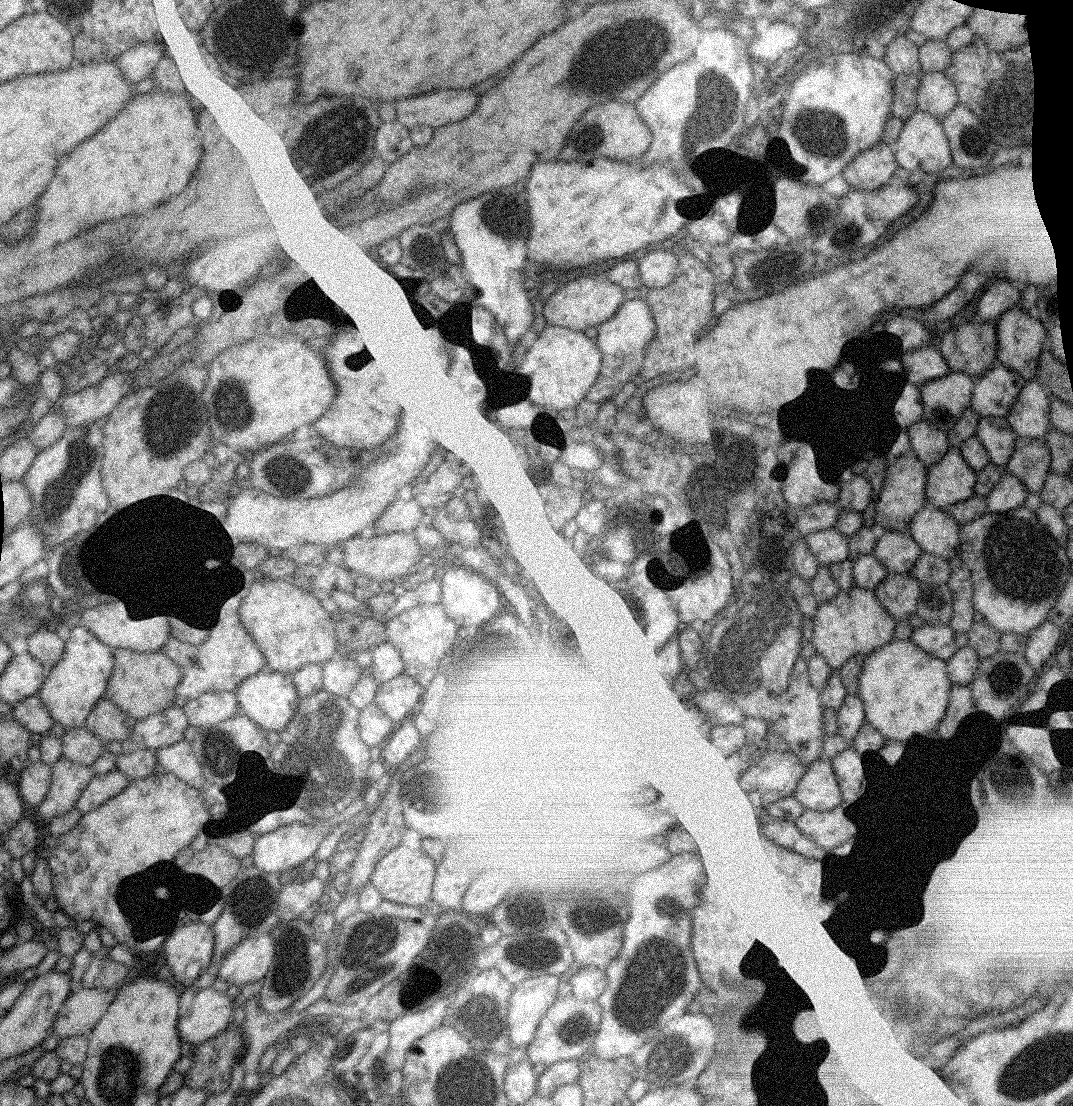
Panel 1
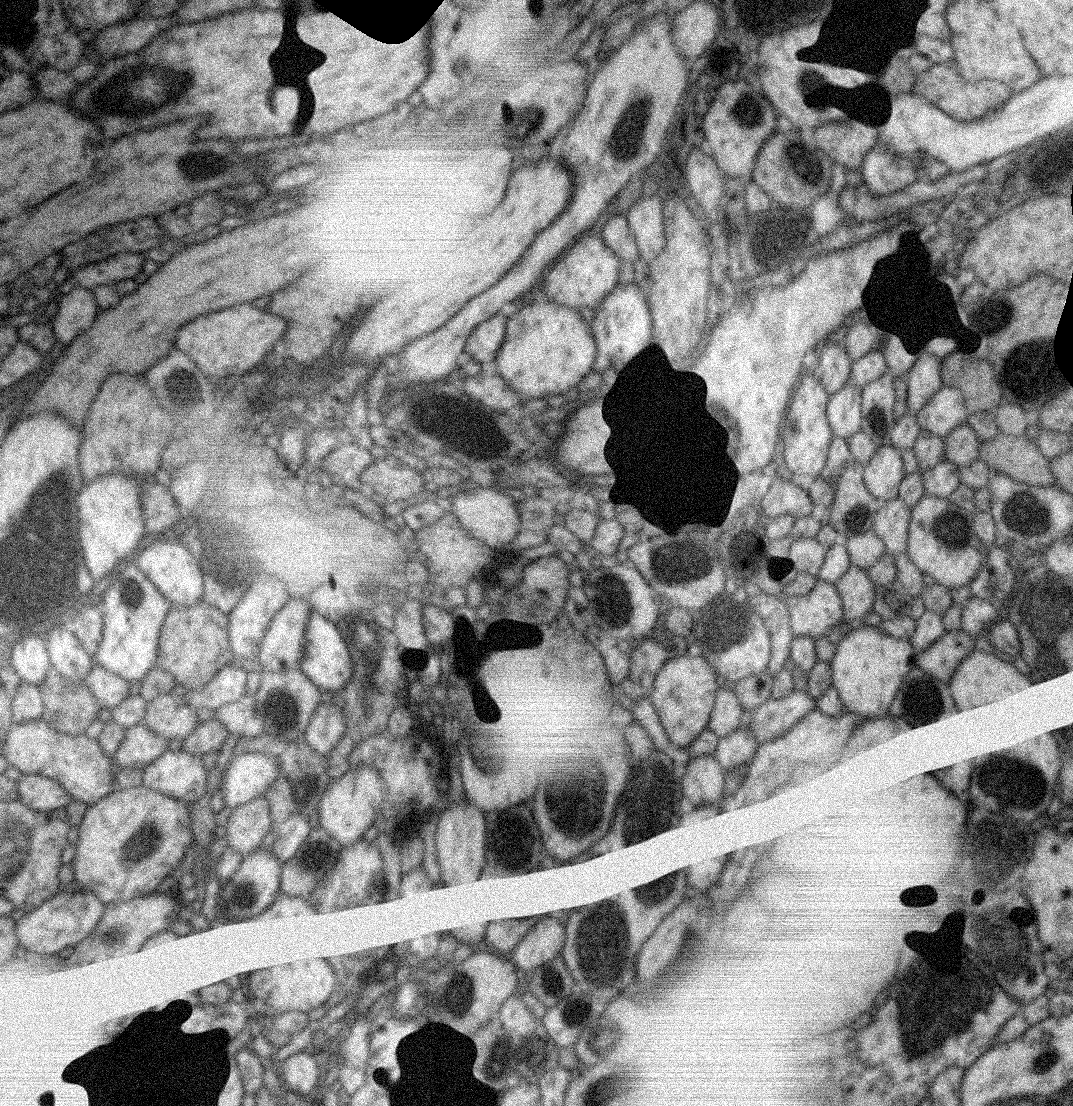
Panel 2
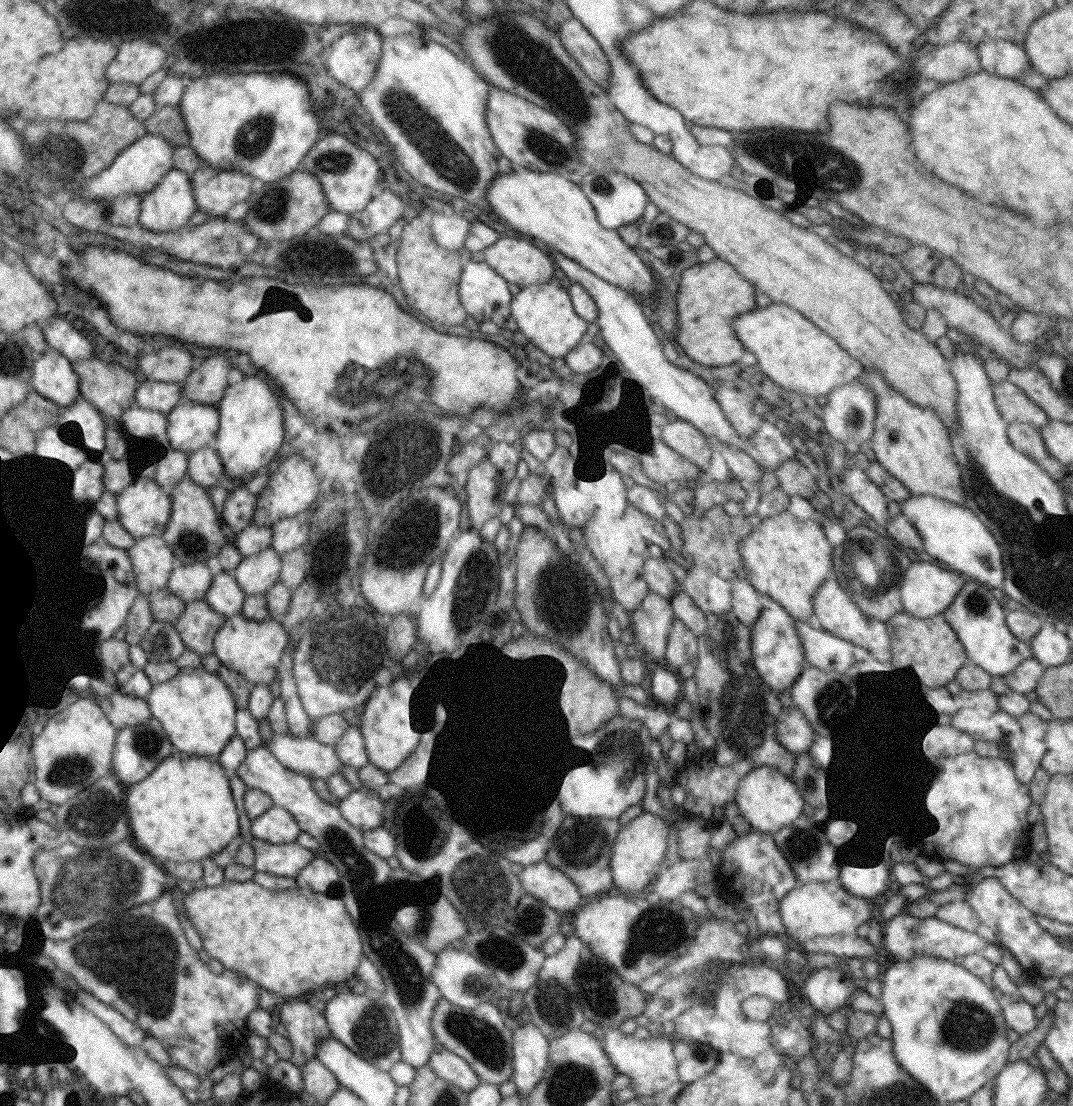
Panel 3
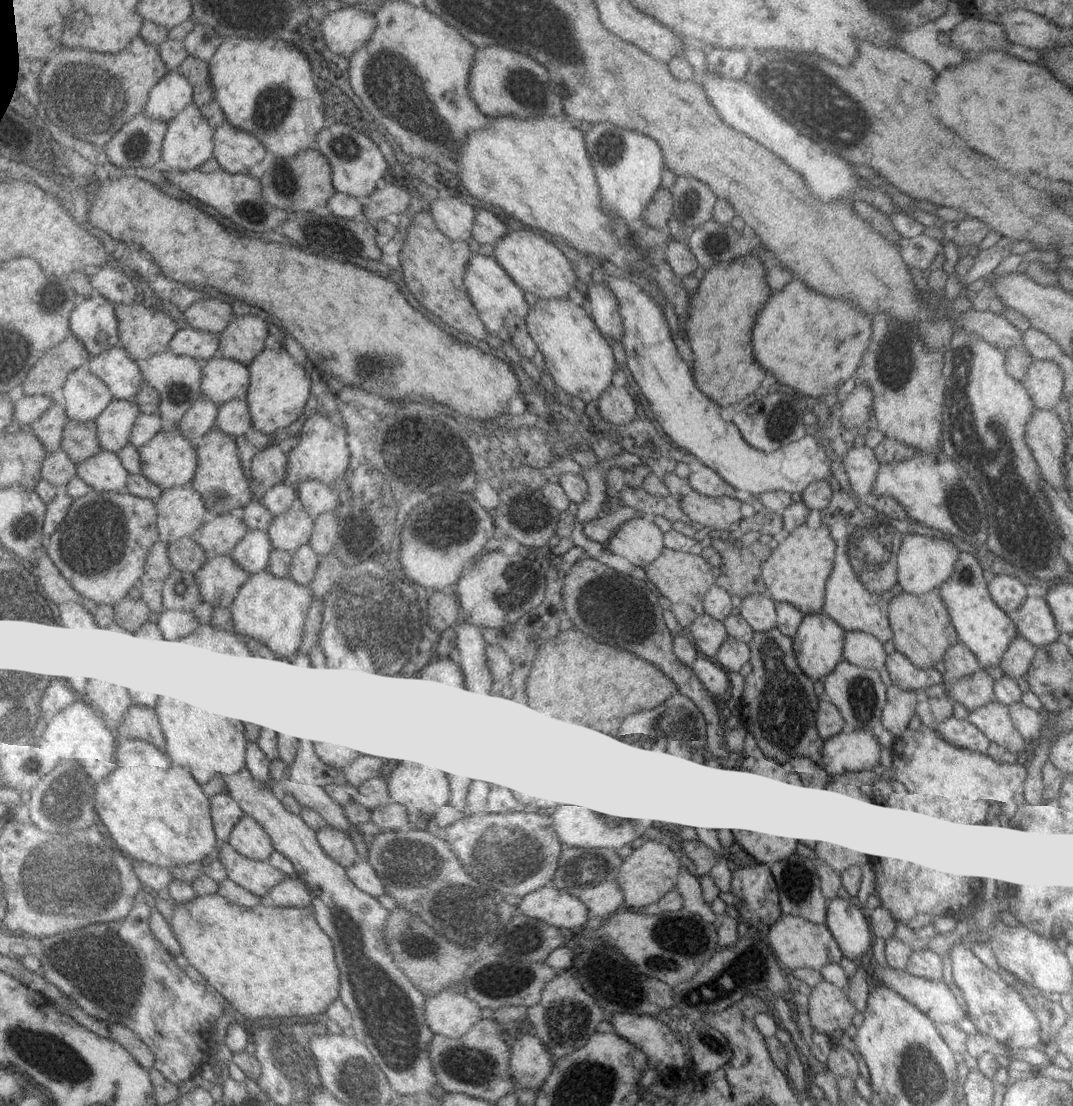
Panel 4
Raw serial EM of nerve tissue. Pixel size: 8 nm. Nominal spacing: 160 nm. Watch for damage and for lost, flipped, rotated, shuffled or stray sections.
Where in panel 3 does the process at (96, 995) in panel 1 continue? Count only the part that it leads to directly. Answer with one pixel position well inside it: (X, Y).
(905, 936)

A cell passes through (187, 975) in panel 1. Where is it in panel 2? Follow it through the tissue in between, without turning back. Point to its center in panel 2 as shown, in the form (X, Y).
(255, 885)

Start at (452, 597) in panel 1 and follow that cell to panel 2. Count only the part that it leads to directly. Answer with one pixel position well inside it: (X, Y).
(487, 515)

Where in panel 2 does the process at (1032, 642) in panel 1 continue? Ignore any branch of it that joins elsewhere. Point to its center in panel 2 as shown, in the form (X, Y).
(978, 611)

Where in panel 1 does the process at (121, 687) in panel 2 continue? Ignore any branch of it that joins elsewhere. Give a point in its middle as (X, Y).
(32, 713)

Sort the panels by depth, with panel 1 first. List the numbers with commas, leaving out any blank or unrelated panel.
1, 4, 3, 2

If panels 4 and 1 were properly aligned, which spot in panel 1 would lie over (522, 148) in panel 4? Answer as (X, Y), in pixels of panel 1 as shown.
(581, 205)

